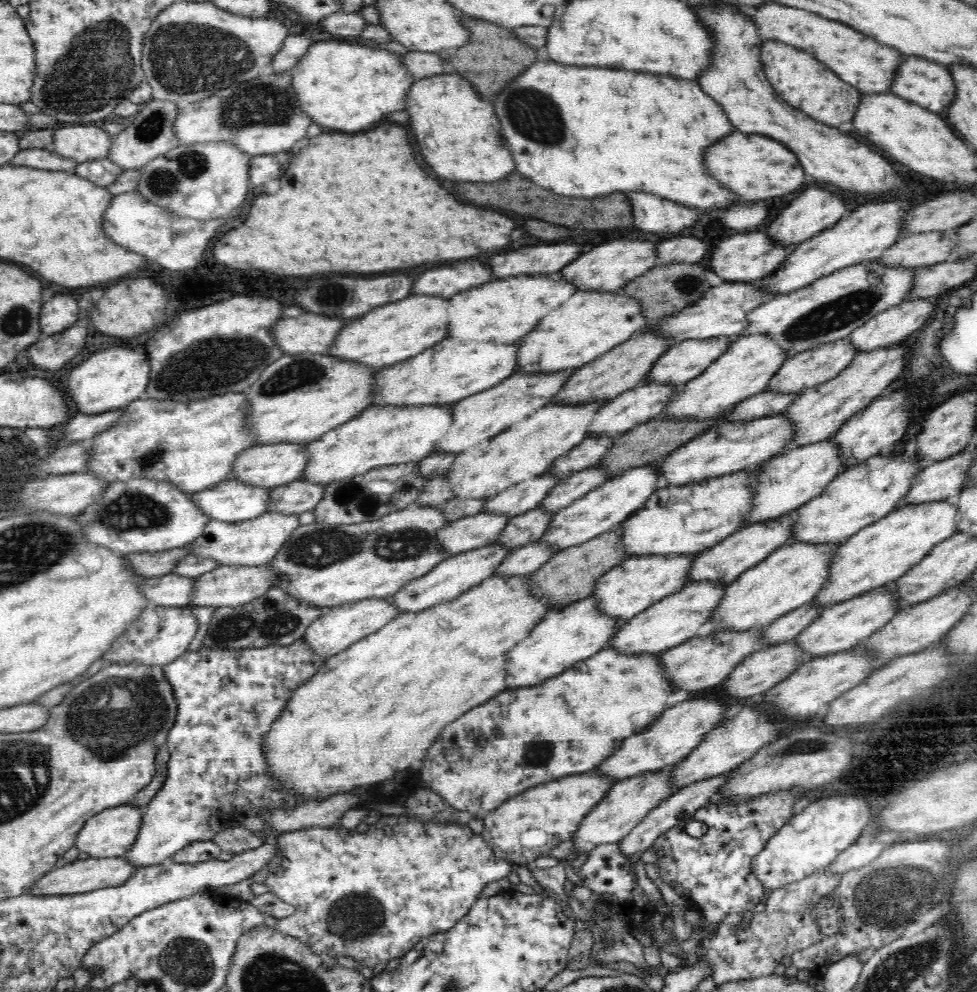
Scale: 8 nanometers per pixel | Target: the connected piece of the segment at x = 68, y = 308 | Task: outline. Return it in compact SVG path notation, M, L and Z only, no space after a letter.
M56 296L40 310L40 328L46 334L62 332L78 320L78 302L70 296Z

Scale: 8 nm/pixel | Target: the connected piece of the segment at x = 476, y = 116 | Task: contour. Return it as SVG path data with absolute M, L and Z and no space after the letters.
M453 71L446 72L441 75L431 76L425 79L416 79L416 92L412 92L412 108L408 108L408 114L412 116L412 128L416 132L416 140L420 144L420 150L422 154L426 156L426 162L442 176L442 178L448 178L448 180L460 180L460 182L498 182L502 178L506 178L508 174L512 174L516 170L516 162L514 162L514 156L512 156L512 150L510 150L510 144L508 140L500 134L502 130L502 124L496 116L496 108L490 104L490 102L484 102L483 96L479 89L475 87L475 84L466 76L462 76L460 73Z

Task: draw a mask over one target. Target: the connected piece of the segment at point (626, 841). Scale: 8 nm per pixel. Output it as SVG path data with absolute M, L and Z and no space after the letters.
M714 777L704 782L691 784L690 787L681 788L679 791L670 794L666 799L662 799L657 807L653 810L636 826L628 836L621 840L623 851L628 855L633 853L646 853L647 849L652 848L655 840L664 834L668 829L677 826L684 818L692 815L696 810L705 806L705 802L712 796L712 792L717 788L721 782L720 777Z

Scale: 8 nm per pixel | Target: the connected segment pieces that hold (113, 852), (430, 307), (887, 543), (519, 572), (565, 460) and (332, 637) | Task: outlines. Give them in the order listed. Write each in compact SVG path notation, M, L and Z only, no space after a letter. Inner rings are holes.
M130 804L100 812L86 820L73 845L90 859L122 857L136 840L141 814Z
M410 296L396 304L386 304L344 326L336 340L332 342L328 356L342 360L342 363L362 364L372 370L392 366L394 362L418 356L426 348L432 348L444 340L444 304L446 300L436 300L430 296Z
M949 500L894 509L888 516L869 524L837 547L825 569L824 584L816 590L816 596L809 604L821 613L825 608L894 583L918 564L935 544L954 534L954 520L956 504Z
M538 542L530 543L528 546L508 552L506 558L502 558L500 564L496 566L496 570L492 570L490 577L528 578L542 564L548 562L552 555L552 551L548 551L548 547L540 547Z
M586 437L578 446L561 454L550 464L550 468L546 470L547 476L550 476L555 481L570 478L577 472L584 469L594 467L596 462L608 452L611 442L608 437L600 437L599 439L592 439Z
M368 599L358 603L348 603L342 607L331 608L323 611L316 620L309 624L302 636L304 646L317 658L328 658L336 653L342 652L345 648L352 646L357 640L362 640L385 624L388 624L397 615L388 599Z

